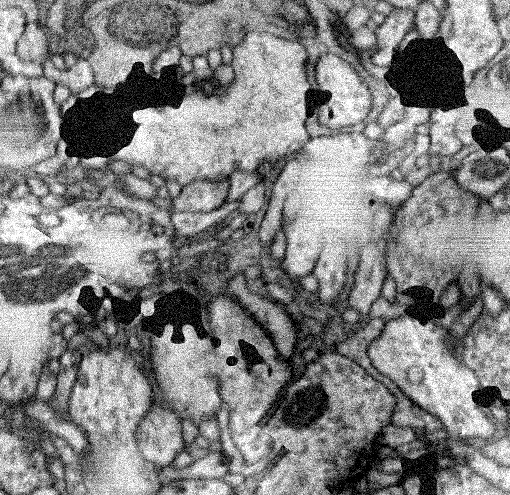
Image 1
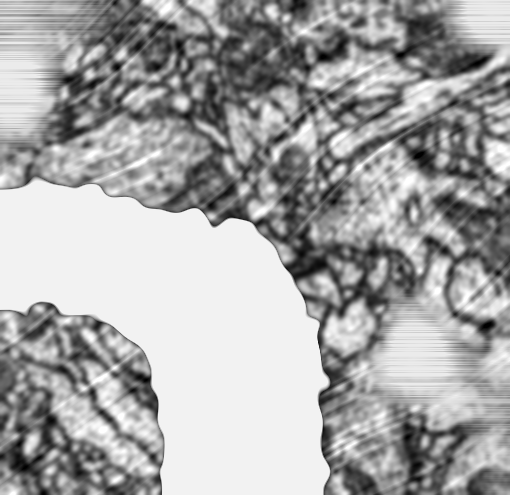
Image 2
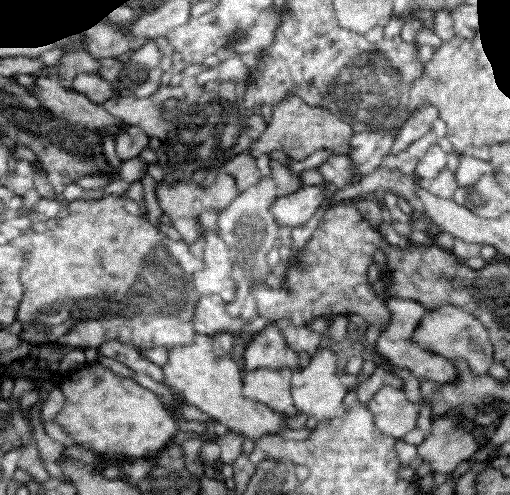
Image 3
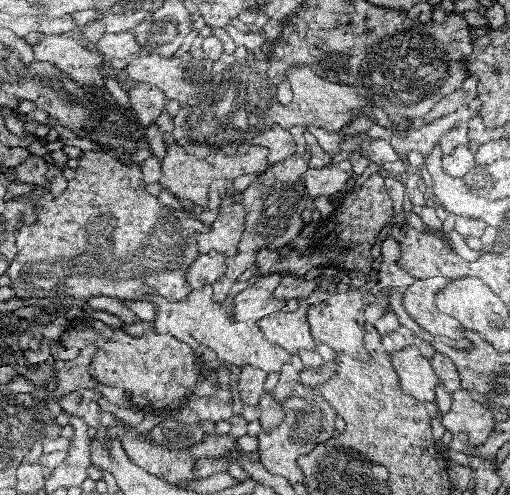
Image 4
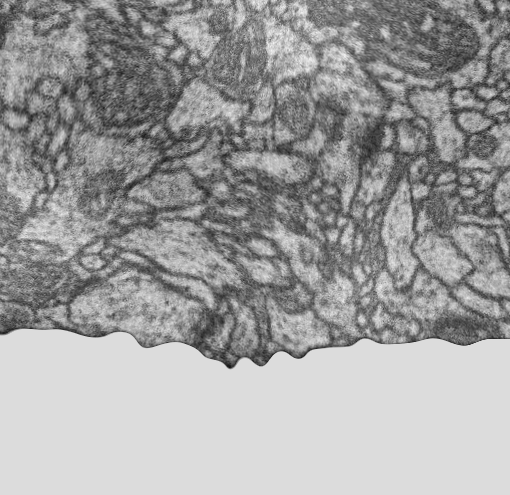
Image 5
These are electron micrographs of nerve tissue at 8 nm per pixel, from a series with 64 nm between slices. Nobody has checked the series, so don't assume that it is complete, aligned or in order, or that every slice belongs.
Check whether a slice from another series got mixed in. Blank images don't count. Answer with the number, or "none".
1

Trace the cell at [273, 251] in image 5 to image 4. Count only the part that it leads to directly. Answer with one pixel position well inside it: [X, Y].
[347, 236]

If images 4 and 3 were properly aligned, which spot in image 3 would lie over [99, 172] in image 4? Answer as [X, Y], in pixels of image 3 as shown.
[93, 206]

